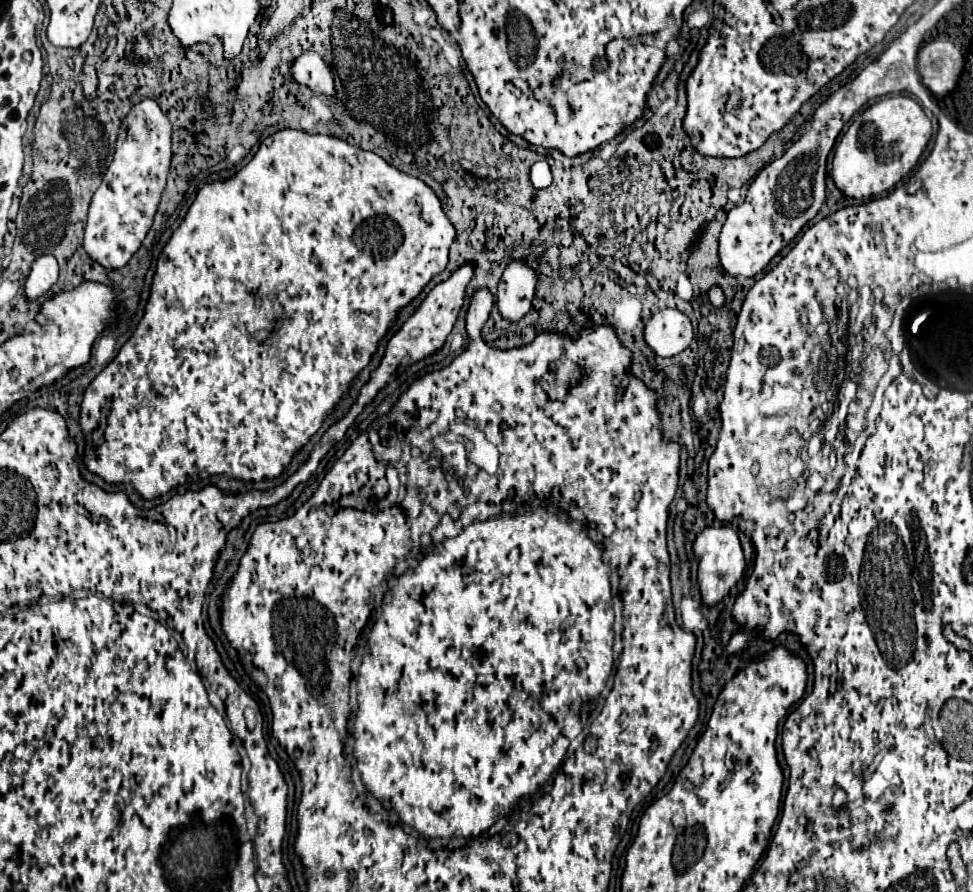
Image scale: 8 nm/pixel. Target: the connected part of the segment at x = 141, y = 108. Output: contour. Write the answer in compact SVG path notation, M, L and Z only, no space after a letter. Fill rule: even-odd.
M155 99L133 105L121 121L113 161L89 207L83 247L105 269L121 269L141 247L157 211L171 165L171 123Z

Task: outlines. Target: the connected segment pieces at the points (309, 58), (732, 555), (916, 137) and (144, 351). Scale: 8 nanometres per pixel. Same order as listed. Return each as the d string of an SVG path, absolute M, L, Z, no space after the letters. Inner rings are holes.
M315 51L301 53L291 63L291 75L299 85L305 85L315 93L335 97L333 75L329 73L329 67L319 53L315 53Z
M721 525L718 527L705 527L697 539L693 541L693 551L699 561L697 569L697 581L699 581L699 591L701 591L701 601L705 606L715 606L728 593L731 588L741 579L745 571L745 557L743 549L739 543L738 532L730 525Z
M891 95L879 99L851 121L849 129L835 149L831 177L837 189L845 197L861 201L889 191L919 163L919 157L923 155L931 133L931 119L913 97Z
M281 129L269 135L261 143L255 157L241 171L229 179L213 181L199 189L185 219L163 247L157 259L145 315L117 357L85 389L79 415L79 427L85 435L83 463L105 483L131 483L135 493L145 501L153 501L177 485L185 485L185 479L193 477L207 479L211 475L225 475L247 483L277 479L291 465L293 455L311 441L323 421L337 409L339 401L347 397L357 375L371 363L379 341L385 337L387 329L395 325L399 309L409 305L423 291L423 287L447 267L453 239L455 227L447 219L433 189L421 179L395 169L373 151L359 149L337 137L311 135L299 129ZM253 293L263 297L261 309L253 305ZM281 315L283 329L277 341L271 339L269 343L259 345L251 339L251 333L273 327L273 321Z

